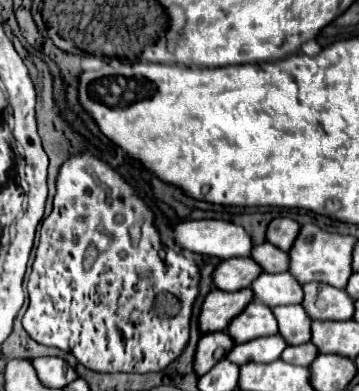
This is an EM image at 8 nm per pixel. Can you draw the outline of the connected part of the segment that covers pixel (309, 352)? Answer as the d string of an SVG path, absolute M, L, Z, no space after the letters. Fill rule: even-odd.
M304 343L304 345L296 345L296 347L288 347L282 353L282 359L286 363L292 365L302 365L302 367L310 367L312 359L316 359L316 355L320 355L320 351L316 351L316 347L312 347L312 343Z

